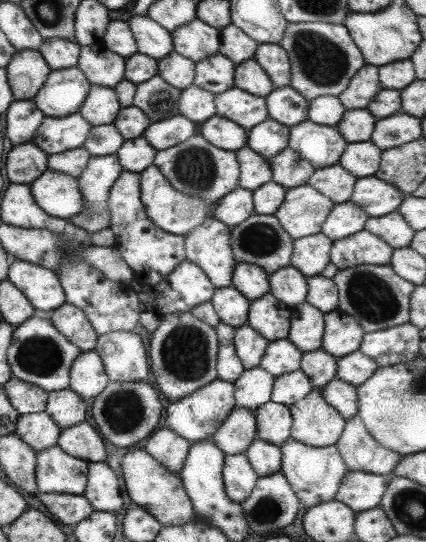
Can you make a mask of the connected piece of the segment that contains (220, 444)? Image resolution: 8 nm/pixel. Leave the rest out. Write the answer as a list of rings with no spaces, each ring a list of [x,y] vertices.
[[[234,406],[229,416],[216,428],[211,441],[223,456],[241,454],[256,438],[255,417],[249,409]]]

